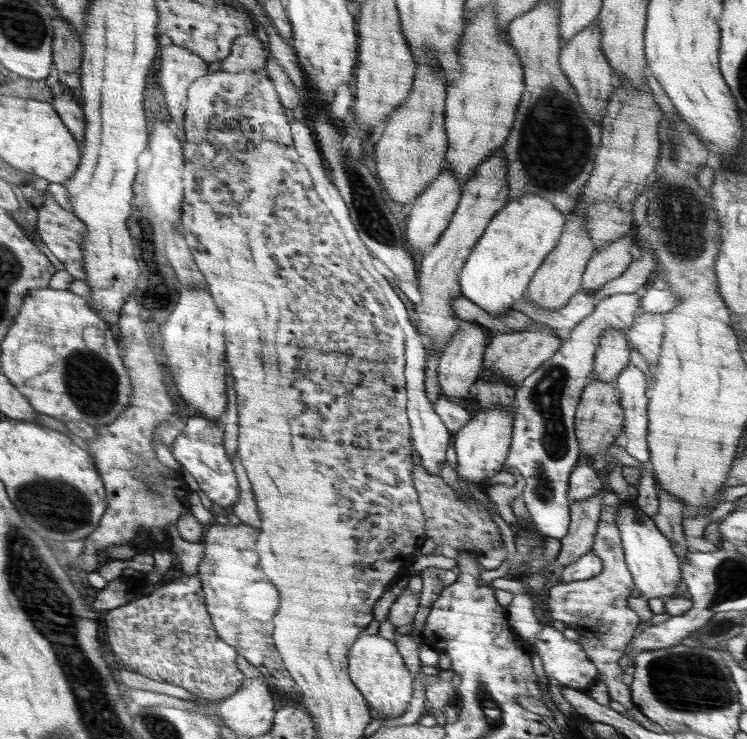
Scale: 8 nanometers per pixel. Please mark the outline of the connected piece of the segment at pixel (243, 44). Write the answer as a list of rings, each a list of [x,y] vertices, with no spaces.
[[[244,34],[233,40],[230,54],[220,61],[220,71],[241,73],[262,69],[268,52],[256,34]]]

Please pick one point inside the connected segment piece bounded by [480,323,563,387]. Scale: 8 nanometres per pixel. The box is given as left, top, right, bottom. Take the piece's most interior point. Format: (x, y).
(516, 355)

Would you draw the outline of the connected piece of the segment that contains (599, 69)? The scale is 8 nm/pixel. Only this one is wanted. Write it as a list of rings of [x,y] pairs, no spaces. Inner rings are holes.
[[[594,21],[584,29],[580,29],[580,32],[570,37],[568,41],[559,41],[561,46],[559,63],[562,72],[576,90],[580,105],[587,113],[586,116],[590,116],[597,124],[604,119],[609,100],[618,85],[614,70],[602,51],[600,40],[602,40],[602,29]]]

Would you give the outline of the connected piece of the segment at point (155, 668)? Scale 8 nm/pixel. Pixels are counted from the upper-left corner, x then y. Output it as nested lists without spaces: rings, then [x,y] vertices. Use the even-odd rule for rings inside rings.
[[[182,573],[172,582],[160,583],[151,587],[149,593],[120,608],[109,610],[106,616],[106,632],[116,658],[122,660],[125,668],[155,681],[180,686],[200,701],[220,702],[233,696],[242,687],[245,676],[236,667],[236,649],[218,637],[205,606],[205,595],[198,575],[186,576]]]

